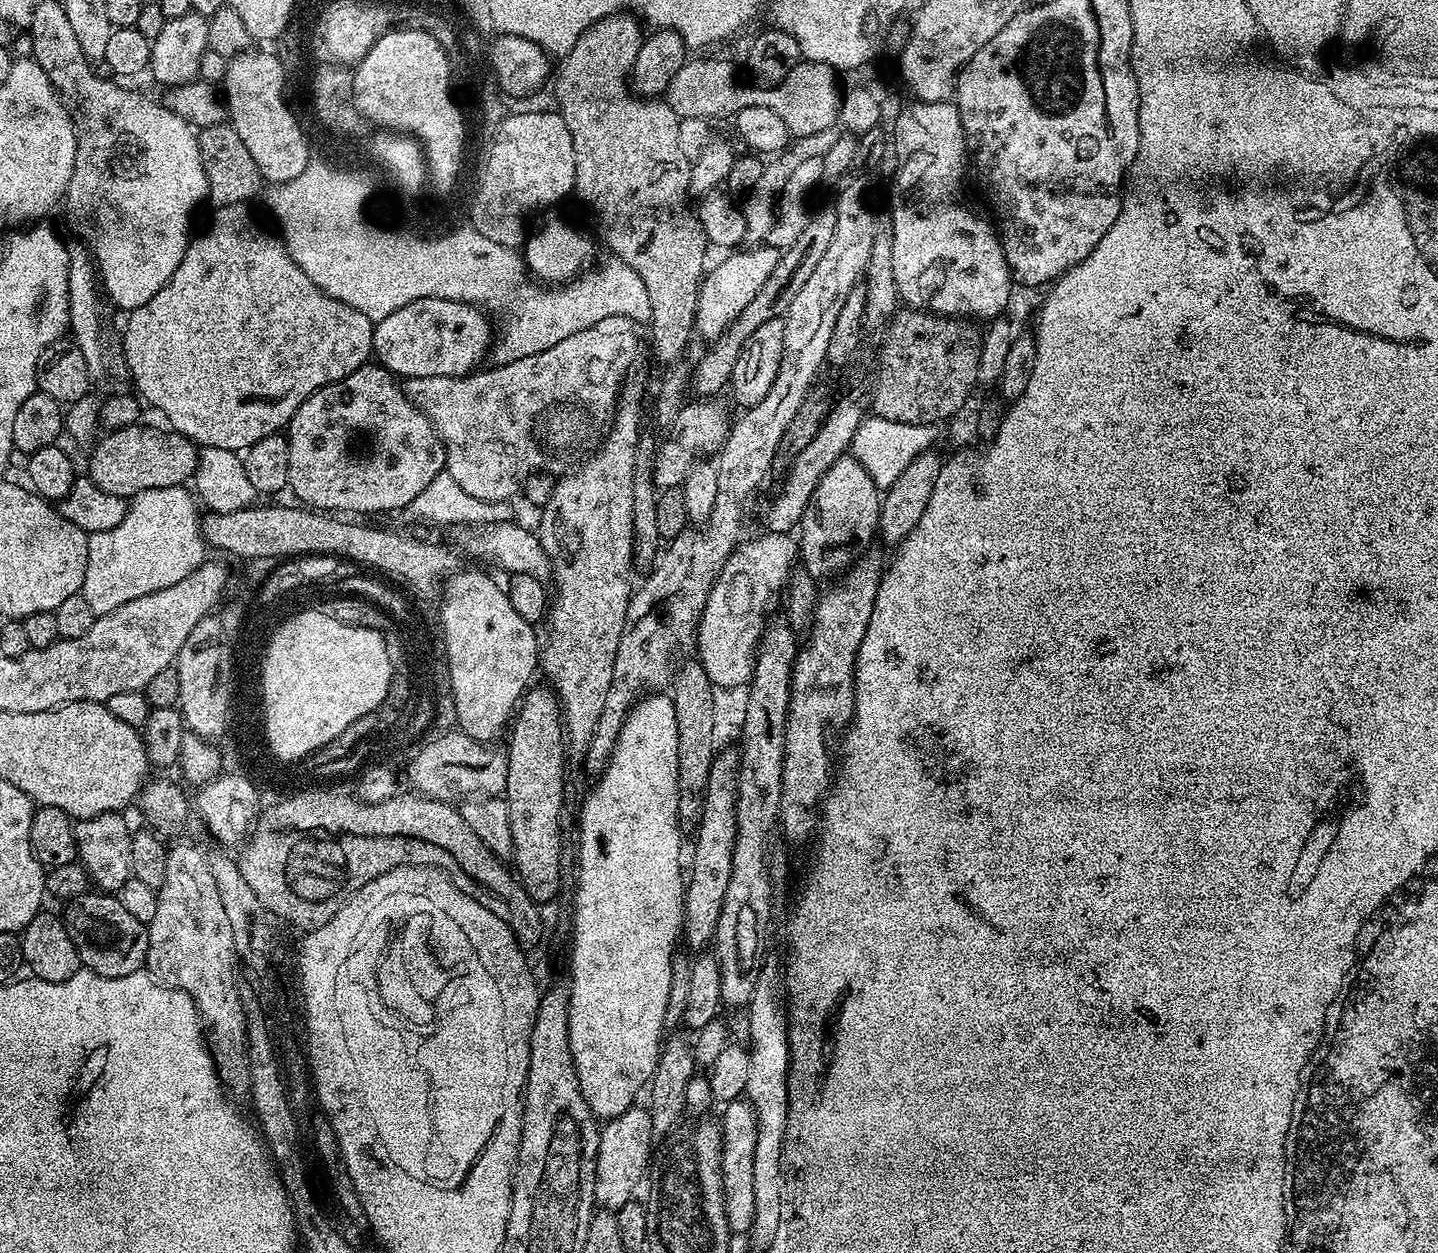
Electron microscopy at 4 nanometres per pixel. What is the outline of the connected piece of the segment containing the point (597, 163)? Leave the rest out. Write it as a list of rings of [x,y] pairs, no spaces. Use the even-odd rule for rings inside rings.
[[[627,11],[616,12],[591,24],[578,42],[574,42],[574,50],[559,61],[560,69],[557,72],[555,69],[554,108],[562,122],[566,122],[566,130],[570,130],[574,142],[575,199],[580,199],[592,211],[596,232],[612,251],[609,253],[642,278],[646,294],[650,294],[652,352],[660,366],[667,366],[684,356],[683,352],[694,337],[696,303],[706,275],[704,255],[710,252],[710,245],[695,215],[684,205],[690,200],[688,187],[692,166],[679,144],[681,117],[674,114],[667,100],[637,98],[630,87],[632,67],[642,41],[640,28],[641,21]]]

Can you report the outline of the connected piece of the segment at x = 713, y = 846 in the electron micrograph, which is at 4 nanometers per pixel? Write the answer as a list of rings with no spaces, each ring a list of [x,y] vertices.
[[[716,754],[709,771],[708,787],[703,792],[703,812],[695,825],[696,845],[692,848],[692,873],[686,876],[684,890],[683,943],[696,950],[713,943],[718,926],[718,914],[722,914],[722,902],[726,898],[726,886],[730,886],[732,855],[736,841],[736,793],[740,778],[740,762],[735,755]]]

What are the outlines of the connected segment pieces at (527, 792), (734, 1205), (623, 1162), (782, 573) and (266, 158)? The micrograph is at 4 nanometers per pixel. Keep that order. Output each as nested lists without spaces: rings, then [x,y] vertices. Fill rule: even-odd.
[[[537,686],[529,687],[528,691],[524,693],[518,707],[515,709],[514,719],[510,724],[512,737],[509,738],[508,749],[506,749],[508,773],[506,774],[502,798],[510,810],[510,838],[514,838],[514,846],[512,847],[510,860],[514,865],[514,871],[519,879],[520,885],[526,890],[526,894],[530,894],[530,898],[535,900],[537,904],[544,906],[547,905],[547,900],[554,899],[560,892],[560,855],[564,852],[564,840],[560,837],[560,815],[564,812],[564,766],[566,767],[566,753],[563,722],[560,719],[560,704],[556,701],[556,694],[552,691],[551,687],[536,687]]]
[[[747,1099],[731,1100],[723,1105],[724,1117],[719,1117],[720,1126],[720,1177],[724,1187],[724,1205],[728,1227],[733,1233],[751,1233],[754,1222],[754,1142],[756,1141],[756,1115]]]
[[[644,1106],[630,1107],[601,1127],[596,1155],[596,1204],[601,1209],[615,1210],[626,1206],[626,1202],[633,1199],[635,1192],[632,1191],[649,1171],[654,1156],[652,1143],[652,1114]]]
[[[765,531],[765,536],[757,540],[745,539],[736,545],[736,548],[728,555],[727,562],[716,576],[712,584],[710,594],[704,603],[704,609],[700,615],[700,621],[696,627],[696,642],[694,652],[697,652],[698,663],[706,670],[710,682],[720,690],[723,688],[740,688],[751,681],[752,665],[756,659],[756,649],[760,637],[766,627],[764,615],[772,604],[776,595],[785,591],[789,583],[789,575],[798,560],[798,544],[791,535],[783,532]]]
[[[268,52],[252,55],[241,54],[229,59],[222,99],[226,105],[227,123],[232,125],[238,138],[242,138],[246,150],[250,150],[250,158],[258,165],[261,181],[275,186],[293,180],[306,170],[310,162],[308,140],[284,101],[286,81],[282,78],[282,66],[278,66],[278,55]]]

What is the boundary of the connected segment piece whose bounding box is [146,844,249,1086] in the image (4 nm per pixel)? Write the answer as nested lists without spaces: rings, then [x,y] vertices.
[[[180,844],[177,848],[174,846],[168,848],[168,857],[166,858],[166,882],[156,893],[158,910],[154,910],[154,918],[148,923],[148,958],[146,961],[147,971],[151,972],[161,984],[169,988],[177,988],[180,992],[190,994],[190,998],[196,1004],[196,1009],[200,1011],[201,1021],[206,1029],[206,1043],[208,1051],[212,1054],[212,1062],[216,1065],[216,1074],[220,1077],[221,1085],[236,1084],[242,1081],[248,1075],[248,1018],[249,1013],[244,1012],[244,1004],[240,1001],[240,984],[236,981],[236,968],[238,969],[238,957],[234,950],[234,934],[230,934],[230,922],[226,918],[226,910],[222,907],[222,897],[218,895],[218,885],[214,882],[214,874],[208,865],[208,856],[192,844]]]

